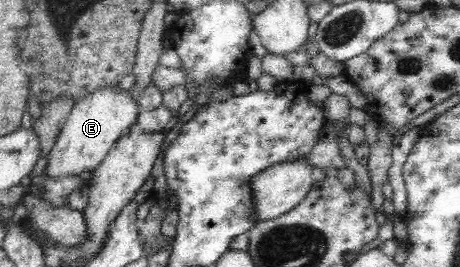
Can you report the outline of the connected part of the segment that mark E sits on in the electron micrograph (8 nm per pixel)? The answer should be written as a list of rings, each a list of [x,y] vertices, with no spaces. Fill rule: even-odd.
[[[105,85],[101,89],[83,97],[72,107],[65,126],[61,129],[54,146],[47,156],[47,164],[44,173],[49,178],[80,177],[82,173],[93,173],[98,165],[101,165],[109,149],[132,127],[136,126],[136,119],[140,108],[136,101],[132,100],[130,91],[117,91],[116,85]]]

